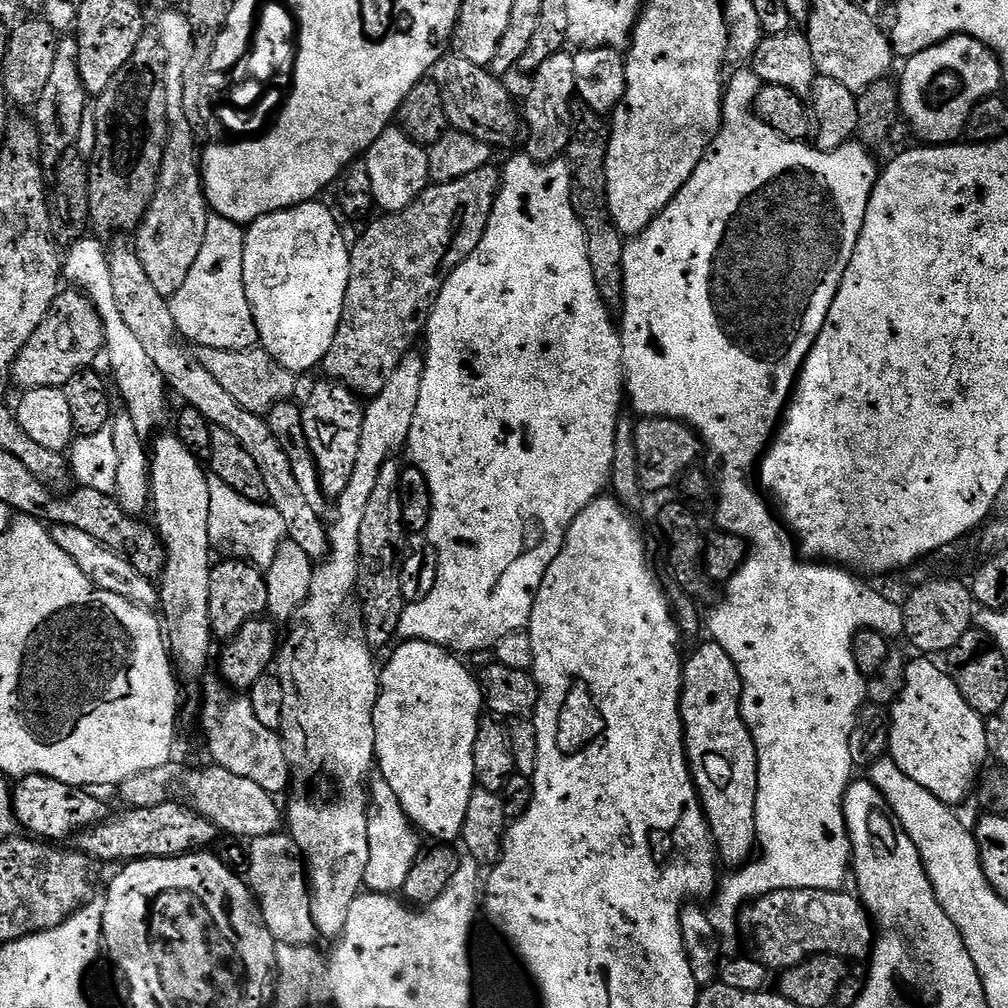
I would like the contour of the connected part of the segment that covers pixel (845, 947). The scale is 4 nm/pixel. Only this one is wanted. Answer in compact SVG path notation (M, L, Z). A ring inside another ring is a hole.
M787 888L743 905L739 909L740 932L752 951L749 953L770 970L793 968L809 956L825 954L867 961L874 943L874 925L859 895L849 892Z

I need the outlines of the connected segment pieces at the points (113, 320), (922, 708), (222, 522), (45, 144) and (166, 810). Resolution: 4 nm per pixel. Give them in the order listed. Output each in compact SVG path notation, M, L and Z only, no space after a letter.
M80 237L69 245L70 250L68 254L65 253L62 262L62 276L67 283L68 281L71 283L69 284L71 287L84 292L91 298L92 305L102 318L106 360L108 356L116 386L125 402L123 404L125 411L132 416L138 433L146 440L166 418L168 387L163 374L156 368L154 361L150 359L135 333L124 322L114 295L107 247L90 237Z
M932 658L909 659L905 670L905 686L890 708L890 723L888 726L888 752L890 759L895 762L918 786L930 790L934 798L938 798L943 804L957 806L968 796L968 791L975 789L978 777L985 767L984 759L989 759L988 730L985 717L980 716L958 694L958 686L949 678L947 671L935 664Z
M217 480L211 481L210 492L211 537L234 540L233 552L231 553L235 557L249 560L261 571L266 572L273 565L278 549L287 539L286 521L280 515L280 512L271 504L254 503L252 500L242 498L236 491L227 487L225 483Z
M61 37L56 45L54 70L50 73L50 82L46 82L46 90L42 90L40 100L34 106L34 123L40 131L40 162L45 169L55 169L66 153L75 149L79 130L82 127L84 112L89 111L90 97L82 86L82 78L78 70L78 44L75 37Z
M169 798L163 804L149 808L125 807L124 812L117 816L109 815L101 824L94 824L76 833L75 847L93 861L105 860L112 864L115 860L131 862L186 856L190 852L199 852L212 846L208 844L214 843L218 837L214 822L210 822L187 803L175 804L174 800Z

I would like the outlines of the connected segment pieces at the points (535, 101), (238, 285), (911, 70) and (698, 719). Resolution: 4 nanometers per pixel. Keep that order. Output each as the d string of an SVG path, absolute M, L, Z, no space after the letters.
M561 51L538 70L531 73L532 85L528 88L528 109L525 107L522 112L522 120L532 131L532 141L526 148L526 155L531 160L536 160L540 164L549 164L552 160L559 160L567 153L568 143L572 141L572 113L574 105L572 100L576 96L576 79L574 78L574 62L572 56L567 51Z
M209 215L198 262L190 266L182 290L170 297L178 332L185 341L193 340L200 348L251 348L257 343L256 323L244 289L244 234L241 225Z
M951 36L932 48L922 50L918 54L907 57L903 61L904 73L898 79L900 96L900 111L903 119L916 131L917 141L928 146L957 143L965 135L968 119L978 106L988 96L995 96L1001 91L1000 83L1006 76L1006 70L1000 64L1000 57L980 40L972 36Z
M715 642L707 643L694 649L692 657L684 660L684 684L680 688L684 751L688 754L688 769L692 772L692 783L704 807L716 855L723 863L725 860L731 866L740 866L757 847L758 758L752 736L740 713L744 684L736 663L726 650L722 650L722 646Z

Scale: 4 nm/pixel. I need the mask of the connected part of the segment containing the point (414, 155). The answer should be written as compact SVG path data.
M389 126L368 148L366 159L370 170L372 198L375 207L381 208L381 213L401 212L429 187L427 151L399 127Z

